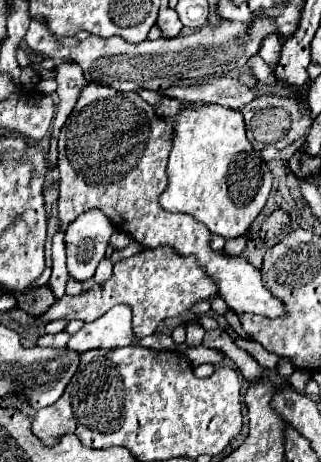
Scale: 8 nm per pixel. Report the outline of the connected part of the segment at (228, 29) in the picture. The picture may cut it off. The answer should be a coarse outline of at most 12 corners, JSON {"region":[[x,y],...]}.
{"region":[[31,19],[25,41],[77,61],[91,83],[163,91],[245,67],[265,19],[173,39],[57,39]]}

